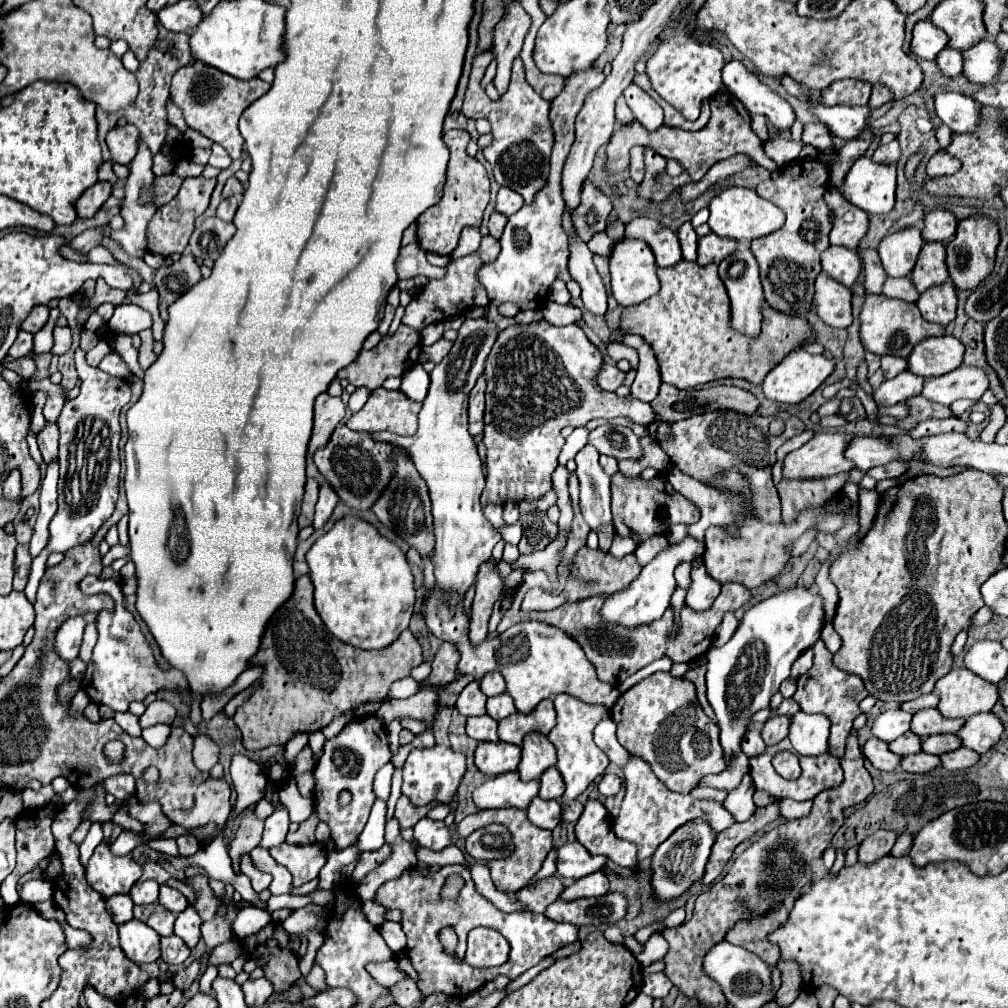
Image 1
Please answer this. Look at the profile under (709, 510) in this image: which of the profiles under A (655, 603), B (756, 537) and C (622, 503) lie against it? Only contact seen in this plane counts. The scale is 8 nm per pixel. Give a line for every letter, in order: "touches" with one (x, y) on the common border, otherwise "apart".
A: touches (695, 537)
B: touches (712, 526)
C: touches (686, 497)

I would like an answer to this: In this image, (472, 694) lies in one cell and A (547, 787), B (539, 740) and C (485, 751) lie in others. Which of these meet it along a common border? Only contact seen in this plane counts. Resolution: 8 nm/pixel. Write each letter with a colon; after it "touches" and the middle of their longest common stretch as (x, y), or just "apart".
A: apart
B: apart
C: apart

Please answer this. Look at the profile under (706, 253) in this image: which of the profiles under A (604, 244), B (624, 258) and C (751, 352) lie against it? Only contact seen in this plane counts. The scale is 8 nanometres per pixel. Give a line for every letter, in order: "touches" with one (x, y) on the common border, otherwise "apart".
A: apart
B: apart
C: touches (706, 264)

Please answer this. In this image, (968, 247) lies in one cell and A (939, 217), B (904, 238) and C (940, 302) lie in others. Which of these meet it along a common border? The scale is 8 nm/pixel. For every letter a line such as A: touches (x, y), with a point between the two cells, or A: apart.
A: touches (954, 234)
B: apart
C: touches (953, 284)

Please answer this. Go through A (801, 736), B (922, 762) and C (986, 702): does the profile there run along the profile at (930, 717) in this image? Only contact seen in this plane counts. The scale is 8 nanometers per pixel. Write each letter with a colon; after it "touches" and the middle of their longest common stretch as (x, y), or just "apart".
A: apart
B: apart
C: touches (949, 717)

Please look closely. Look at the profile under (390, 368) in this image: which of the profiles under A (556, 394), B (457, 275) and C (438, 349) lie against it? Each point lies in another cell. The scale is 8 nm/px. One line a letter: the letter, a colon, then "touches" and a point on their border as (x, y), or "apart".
A: apart
B: touches (411, 326)
C: touches (419, 353)

